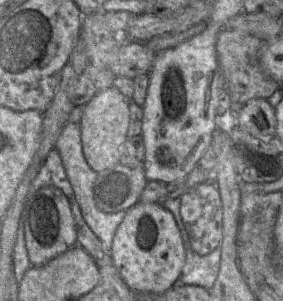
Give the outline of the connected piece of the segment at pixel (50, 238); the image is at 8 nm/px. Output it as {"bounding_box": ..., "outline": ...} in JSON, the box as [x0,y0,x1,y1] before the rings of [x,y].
{"bounding_box":[21,187,77,267],"outline":[[[43,187],[35,195],[27,198],[21,220],[24,222],[24,238],[31,267],[44,266],[77,246],[77,231],[70,201],[57,187]]]}

